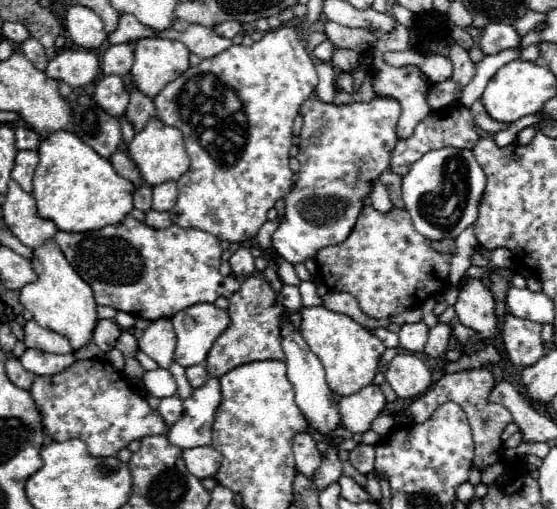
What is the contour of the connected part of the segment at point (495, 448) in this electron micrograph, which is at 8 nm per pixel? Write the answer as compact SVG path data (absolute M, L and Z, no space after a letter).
M472 368L472 370L460 370L454 374L444 374L424 396L420 396L418 400L414 400L402 414L406 418L410 418L412 424L422 424L424 420L428 420L428 416L432 416L432 412L444 404L444 402L456 402L462 406L462 410L468 416L470 428L472 428L472 436L474 436L474 444L476 444L476 454L474 454L474 464L484 470L486 466L498 462L502 458L502 432L504 428L512 422L510 412L500 406L500 404L490 404L488 396L494 388L496 380L494 374L488 368Z

